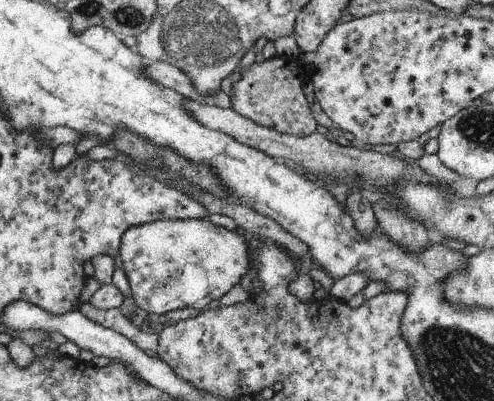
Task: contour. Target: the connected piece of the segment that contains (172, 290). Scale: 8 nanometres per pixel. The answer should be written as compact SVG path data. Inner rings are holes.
M164 219L128 227L120 239L117 260L129 283L133 303L147 314L159 316L186 307L201 310L211 300L220 299L249 272L251 264L247 252L247 244L241 236L209 220Z

